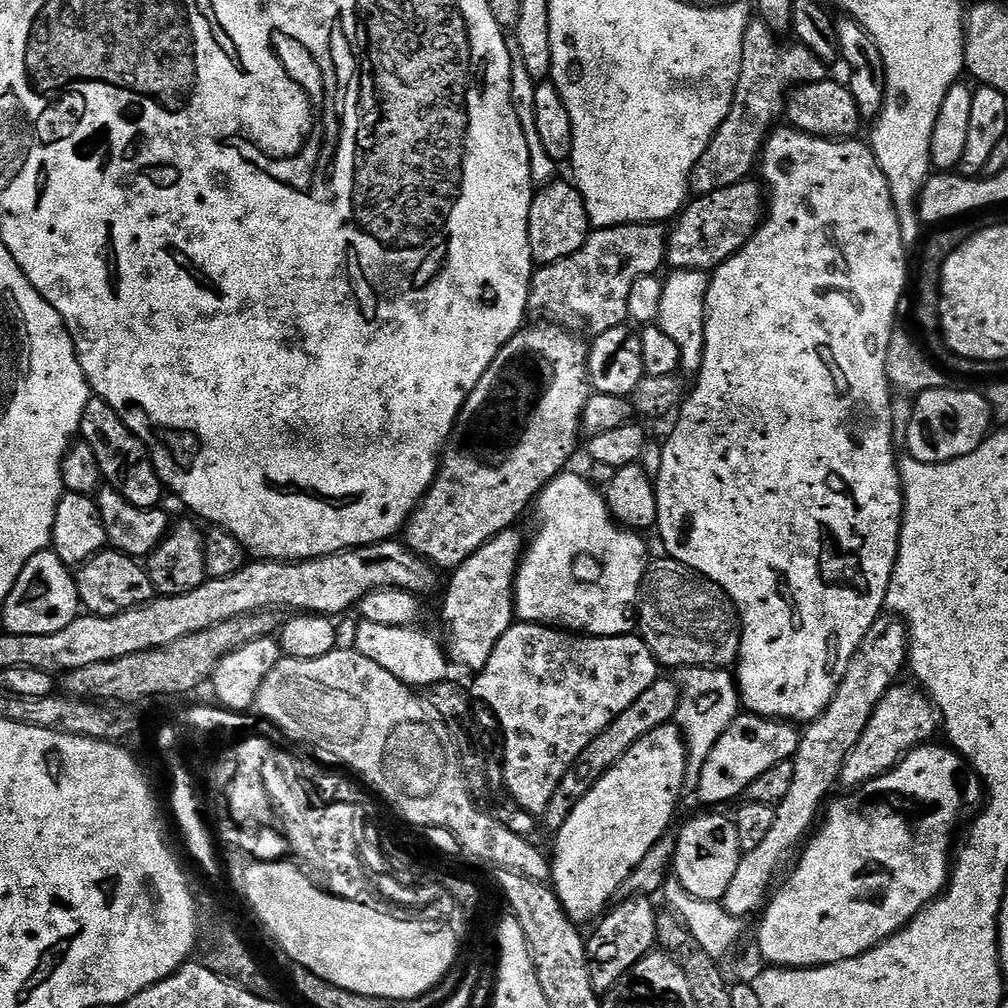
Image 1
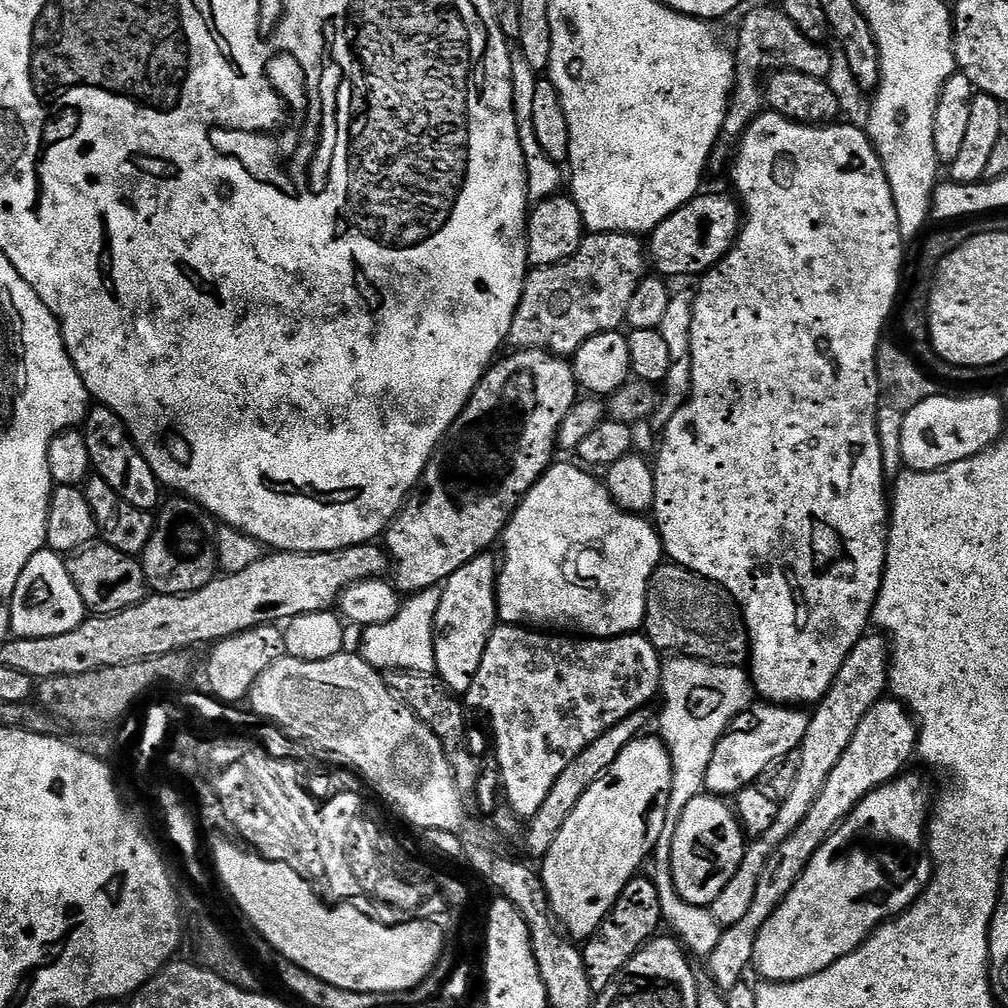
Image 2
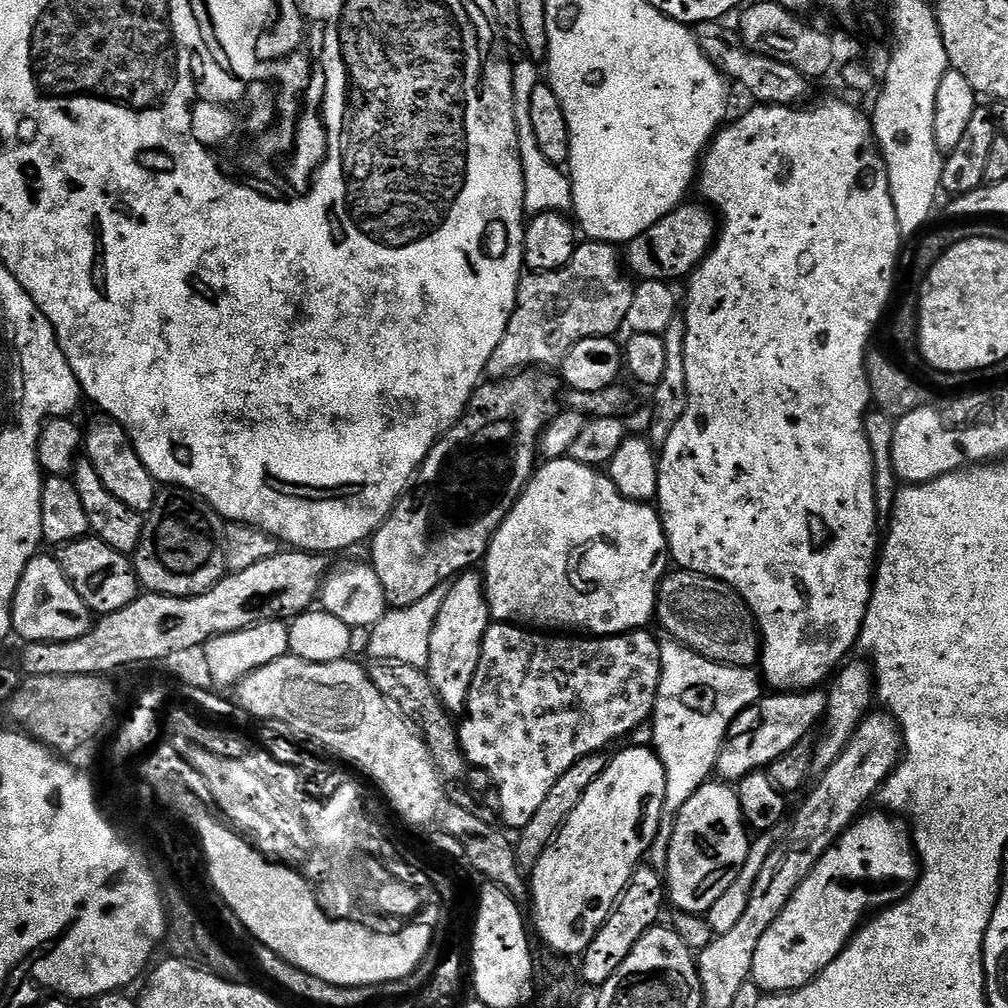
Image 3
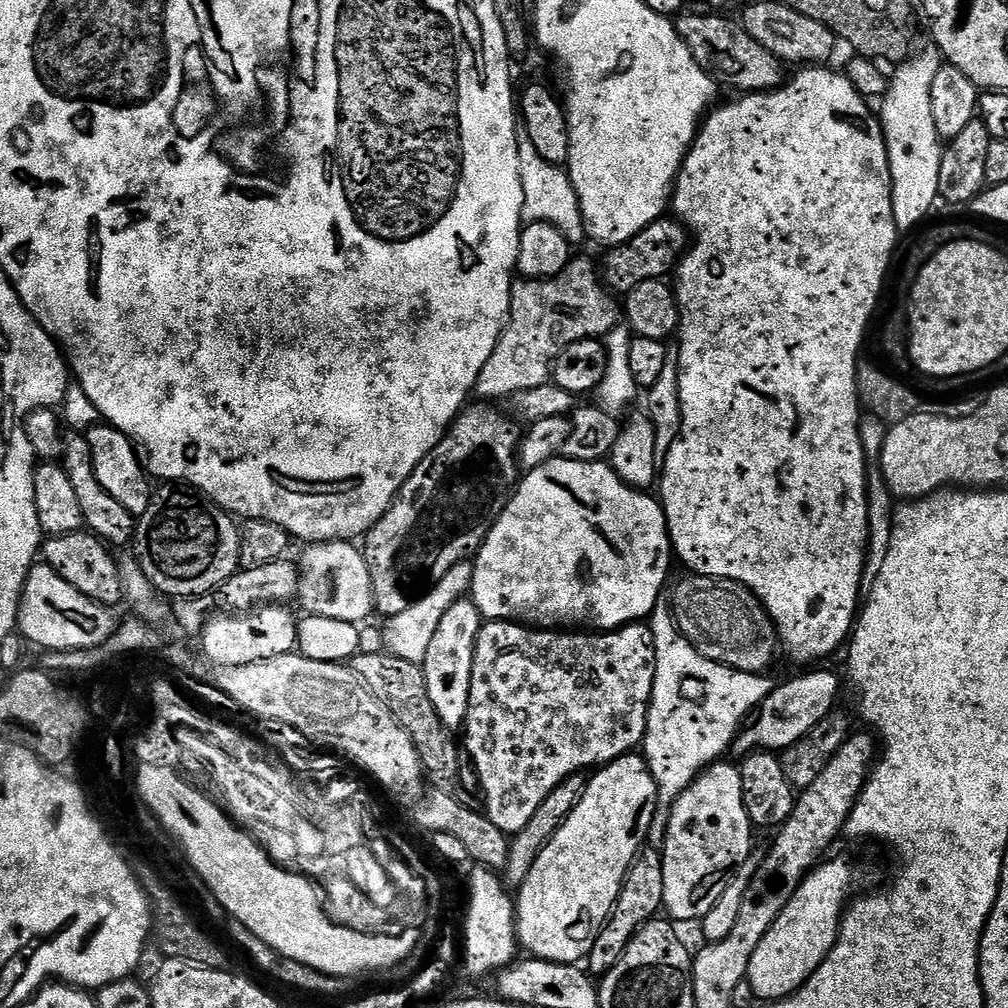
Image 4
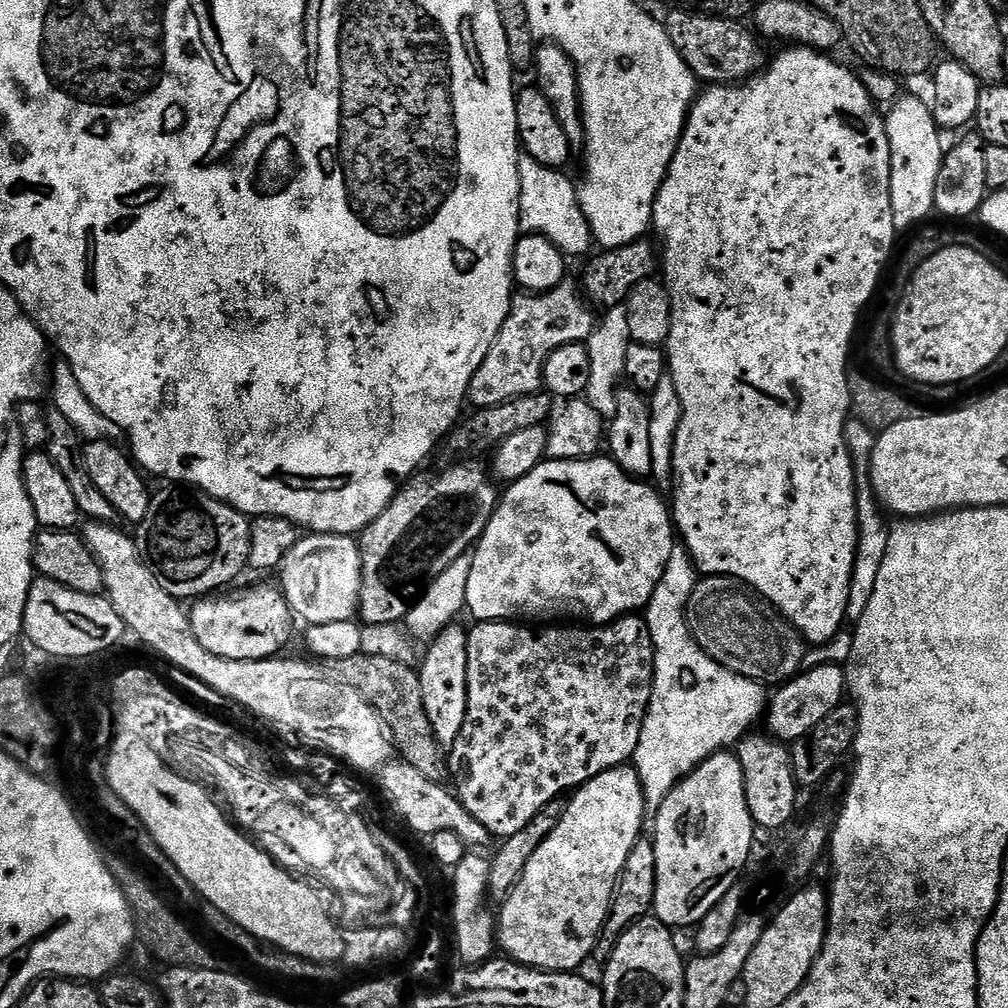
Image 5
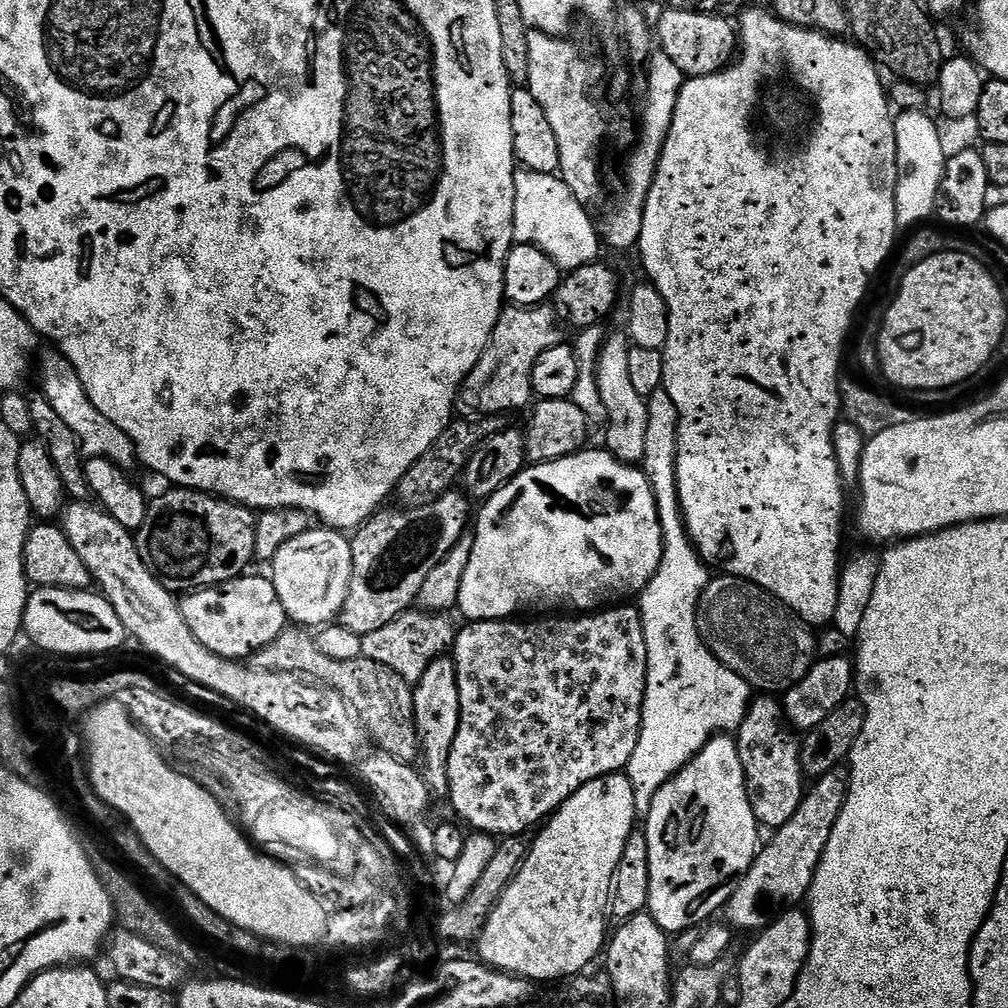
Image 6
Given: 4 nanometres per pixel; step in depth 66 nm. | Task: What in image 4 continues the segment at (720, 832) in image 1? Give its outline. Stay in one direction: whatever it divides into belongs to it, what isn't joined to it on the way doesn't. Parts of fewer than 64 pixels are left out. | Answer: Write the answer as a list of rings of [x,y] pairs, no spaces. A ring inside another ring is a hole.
[[[724,763],[704,769],[672,807],[662,849],[662,886],[663,911],[669,912],[673,921],[703,920],[710,906],[722,898],[722,890],[726,890],[734,873],[754,852],[754,825],[746,814],[740,769],[735,763]]]

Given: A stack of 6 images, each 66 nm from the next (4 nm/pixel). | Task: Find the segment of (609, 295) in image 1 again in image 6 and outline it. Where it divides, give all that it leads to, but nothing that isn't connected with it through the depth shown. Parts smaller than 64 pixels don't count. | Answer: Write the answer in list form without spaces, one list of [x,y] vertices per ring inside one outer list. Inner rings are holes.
[[[538,304],[534,308],[505,307],[482,358],[478,358],[478,366],[474,366],[474,370],[464,379],[458,397],[459,407],[472,412],[468,414],[476,418],[509,414],[508,412],[516,412],[524,407],[527,409],[534,400],[534,362],[538,362],[538,357],[550,350],[550,346],[562,343],[560,327],[562,321],[557,316],[555,307],[548,304]]]

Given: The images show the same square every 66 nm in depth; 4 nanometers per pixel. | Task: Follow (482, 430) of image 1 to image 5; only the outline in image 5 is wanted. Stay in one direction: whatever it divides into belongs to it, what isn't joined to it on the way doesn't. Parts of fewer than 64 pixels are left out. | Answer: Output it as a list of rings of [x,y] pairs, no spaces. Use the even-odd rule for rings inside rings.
[[[456,464],[436,477],[417,475],[409,479],[397,491],[390,506],[359,533],[362,586],[358,616],[365,625],[399,625],[432,580],[438,578],[454,558],[473,551],[498,503],[497,485],[485,472],[476,464]]]

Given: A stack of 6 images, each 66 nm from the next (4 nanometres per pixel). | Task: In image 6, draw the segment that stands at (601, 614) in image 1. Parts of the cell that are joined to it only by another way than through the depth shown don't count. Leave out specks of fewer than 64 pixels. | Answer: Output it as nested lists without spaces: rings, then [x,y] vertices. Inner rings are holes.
[[[581,450],[572,456],[563,456],[560,460],[551,460],[545,464],[532,464],[514,477],[506,486],[499,488],[494,495],[483,501],[480,517],[474,520],[474,550],[470,550],[470,562],[466,566],[466,574],[462,574],[458,612],[468,622],[478,620],[507,620],[515,617],[516,612],[528,612],[537,608],[540,614],[572,614],[579,610],[588,614],[605,606],[624,602],[627,596],[639,597],[645,586],[654,578],[658,566],[662,562],[664,542],[662,540],[662,522],[658,518],[658,506],[654,498],[654,490],[639,467],[624,464],[617,460],[611,452],[588,452]]]

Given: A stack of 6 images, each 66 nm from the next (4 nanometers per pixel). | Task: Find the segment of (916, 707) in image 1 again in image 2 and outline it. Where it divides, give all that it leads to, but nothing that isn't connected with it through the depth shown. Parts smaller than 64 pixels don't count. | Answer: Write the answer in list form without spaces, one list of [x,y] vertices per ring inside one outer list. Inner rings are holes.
[[[895,698],[879,700],[874,706],[870,706],[866,718],[858,725],[854,738],[850,738],[850,746],[838,758],[838,766],[826,778],[826,786],[822,786],[822,794],[810,806],[810,814],[802,818],[802,826],[770,854],[770,862],[766,862],[766,870],[762,870],[762,878],[758,878],[758,891],[754,894],[754,903],[734,926],[723,929],[721,940],[715,946],[714,952],[706,958],[706,971],[712,975],[713,982],[721,990],[727,990],[738,986],[745,979],[744,971],[752,968],[754,958],[754,942],[758,942],[758,934],[762,934],[762,926],[770,922],[770,914],[782,906],[786,894],[794,890],[798,878],[810,866],[810,858],[818,854],[818,850],[830,838],[837,826],[866,798],[875,788],[881,788],[883,784],[891,784],[905,771],[904,763],[918,752],[920,728],[911,712],[901,701]]]

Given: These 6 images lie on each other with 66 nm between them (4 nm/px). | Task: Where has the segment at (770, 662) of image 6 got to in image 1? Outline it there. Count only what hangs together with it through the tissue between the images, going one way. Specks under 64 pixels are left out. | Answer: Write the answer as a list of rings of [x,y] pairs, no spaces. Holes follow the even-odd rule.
[[[663,558],[664,560],[653,559],[649,563],[648,569],[644,572],[644,581],[640,587],[640,603],[636,606],[636,620],[638,621],[638,635],[641,640],[646,642],[646,646],[654,654],[657,665],[668,668],[676,668],[675,670],[683,670],[686,668],[719,668],[728,670],[737,663],[740,654],[740,615],[736,613],[736,607],[732,599],[726,594],[726,590],[722,590],[722,586],[718,586],[710,578],[699,576],[695,570],[688,568],[682,562],[671,558]]]

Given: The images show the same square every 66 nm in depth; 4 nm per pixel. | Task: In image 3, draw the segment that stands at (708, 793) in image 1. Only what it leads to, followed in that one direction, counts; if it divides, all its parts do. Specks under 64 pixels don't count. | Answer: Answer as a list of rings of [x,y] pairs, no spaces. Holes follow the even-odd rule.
[[[823,691],[776,692],[761,695],[730,726],[718,754],[715,775],[724,782],[738,782],[746,774],[767,769],[782,754],[786,754],[798,742],[809,739],[812,727],[825,719],[828,711],[828,697]],[[772,695],[772,696],[768,696]]]

